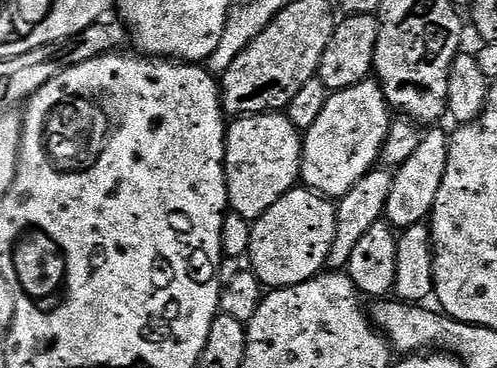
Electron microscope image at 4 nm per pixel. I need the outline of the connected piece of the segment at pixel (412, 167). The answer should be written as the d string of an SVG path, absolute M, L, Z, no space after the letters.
M439 127L432 129L435 130L428 137L426 134L420 140L417 151L409 155L407 162L398 166L394 172L385 220L396 231L424 224L437 203L437 193L441 191L441 181L445 179L445 167L449 159L449 137L446 132L443 134Z

